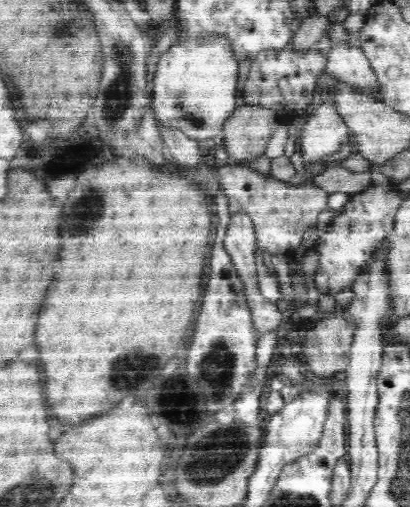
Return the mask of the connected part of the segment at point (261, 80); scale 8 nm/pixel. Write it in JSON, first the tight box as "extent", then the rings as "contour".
{"extent":[244,33,333,123],"contour":[[[328,33],[318,39],[310,49],[262,49],[252,58],[249,77],[244,89],[244,101],[270,106],[276,110],[280,122],[290,123],[312,99],[318,79],[327,66],[333,49]]]}

